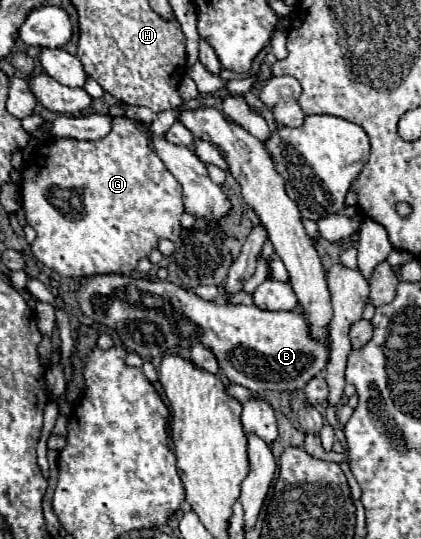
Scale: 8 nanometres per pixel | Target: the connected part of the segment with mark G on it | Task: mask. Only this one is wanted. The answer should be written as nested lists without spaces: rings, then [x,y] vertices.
[[[115,118],[107,138],[95,142],[55,138],[39,146],[23,170],[21,202],[27,224],[37,232],[31,244],[33,256],[61,276],[73,278],[109,272],[131,274],[137,262],[159,246],[159,240],[177,240],[181,232],[181,214],[185,212],[181,184],[147,146],[147,136],[127,118]]]

